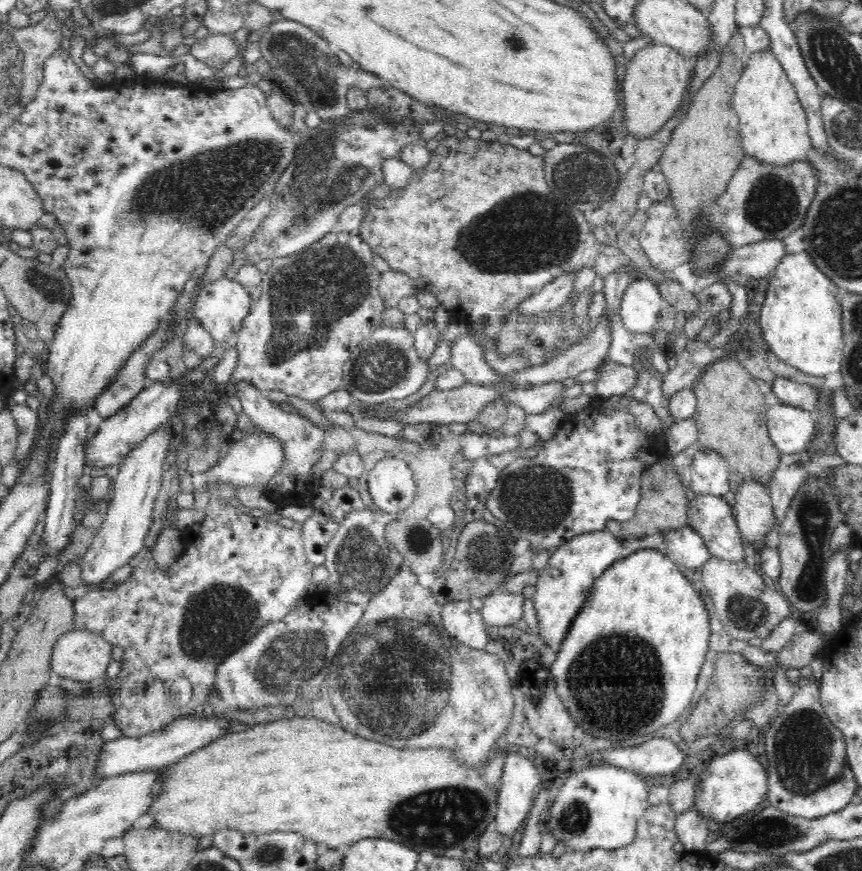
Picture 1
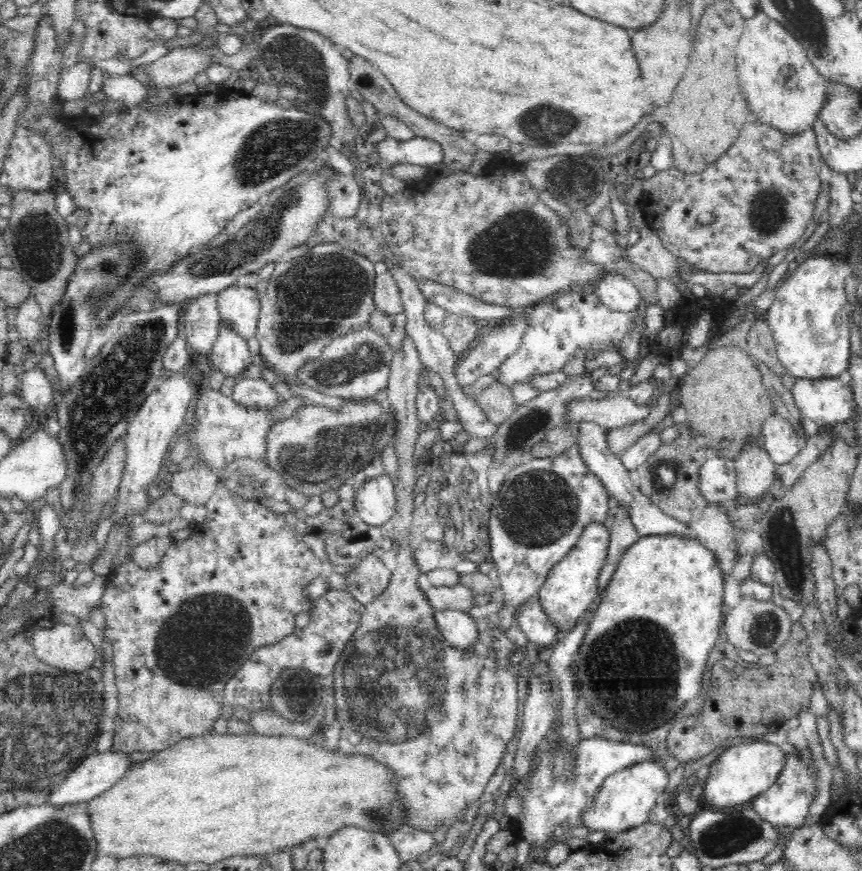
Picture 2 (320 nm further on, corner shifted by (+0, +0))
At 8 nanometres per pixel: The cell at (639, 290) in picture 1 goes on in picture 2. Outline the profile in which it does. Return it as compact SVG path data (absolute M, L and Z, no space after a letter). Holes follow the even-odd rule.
M616 273L598 280L595 293L608 308L622 312L637 309L641 299L638 288L629 279Z

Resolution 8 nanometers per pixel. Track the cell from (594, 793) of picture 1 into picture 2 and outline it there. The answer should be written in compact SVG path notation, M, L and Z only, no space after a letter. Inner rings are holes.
M642 761L628 768L610 774L604 782L595 802L583 815L582 824L592 831L609 832L628 831L648 821L650 810L662 801L662 795L668 786L668 771L658 761Z

